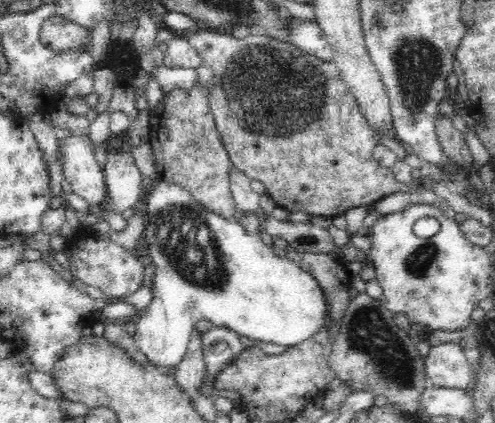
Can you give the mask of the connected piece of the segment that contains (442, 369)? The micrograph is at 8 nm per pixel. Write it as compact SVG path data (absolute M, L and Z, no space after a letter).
M459 343L432 346L424 359L424 367L430 387L465 389L475 378L475 371Z

